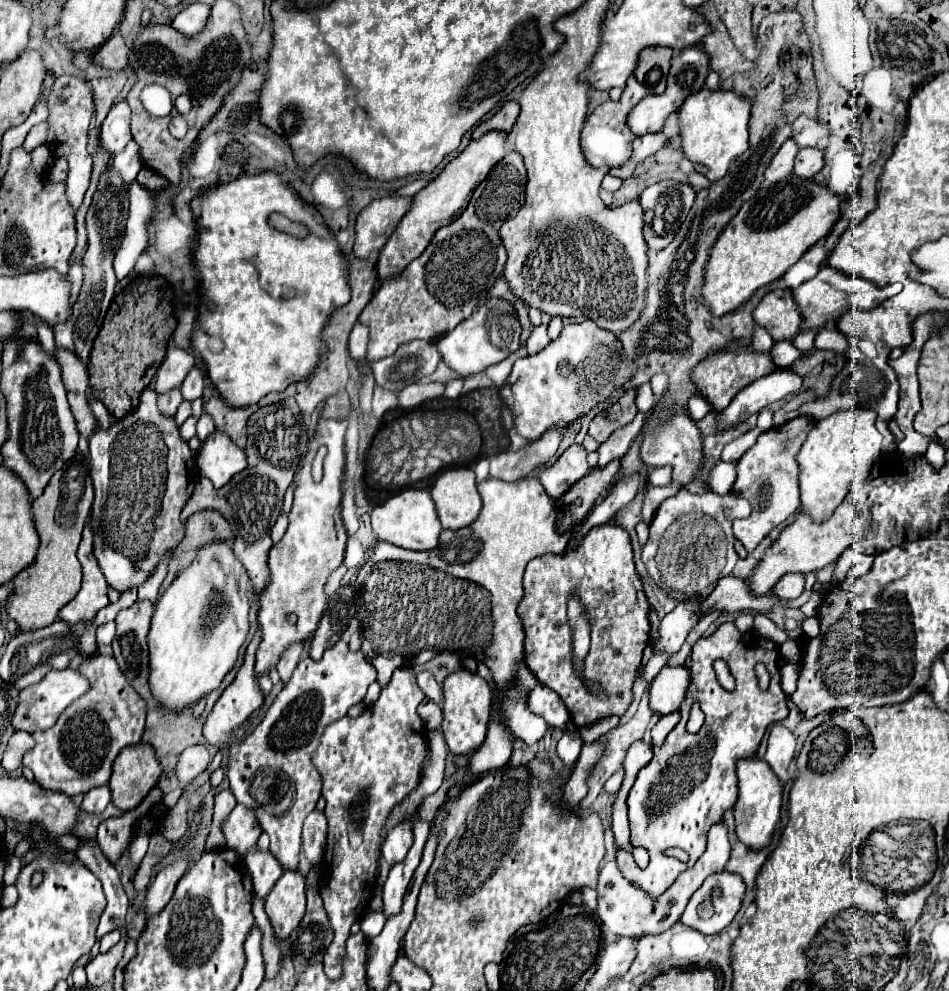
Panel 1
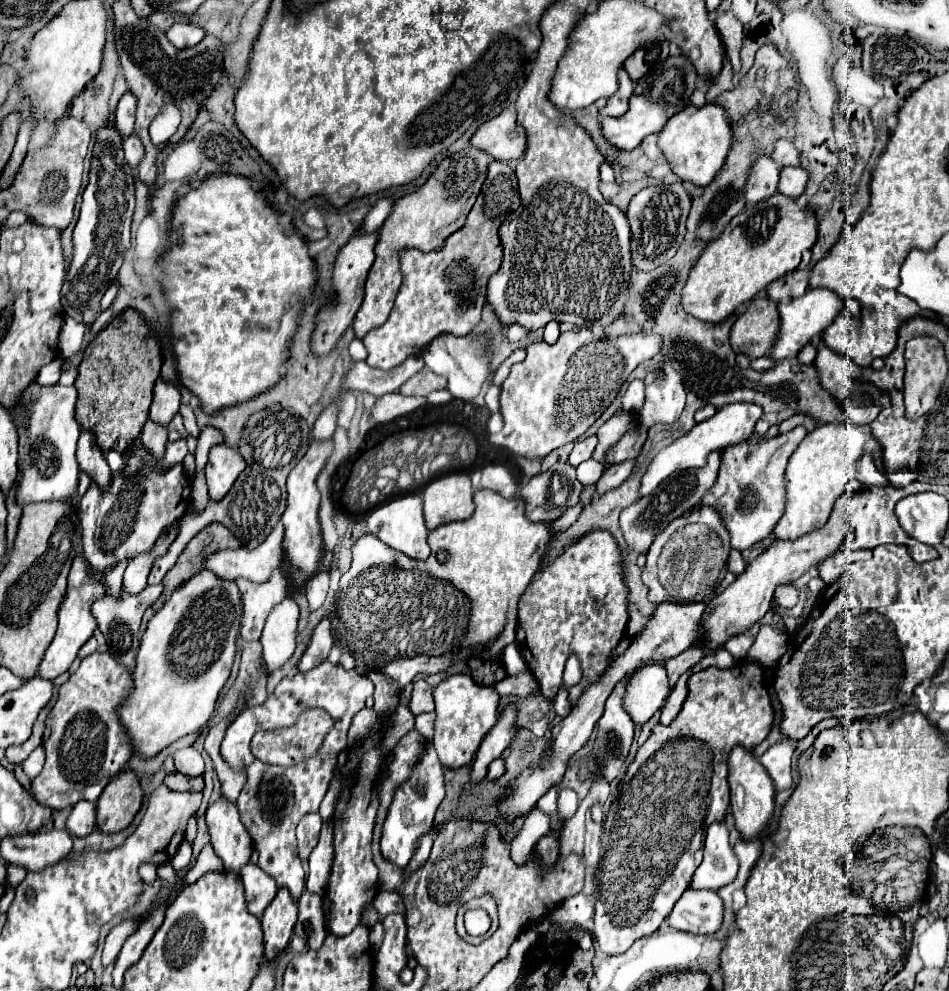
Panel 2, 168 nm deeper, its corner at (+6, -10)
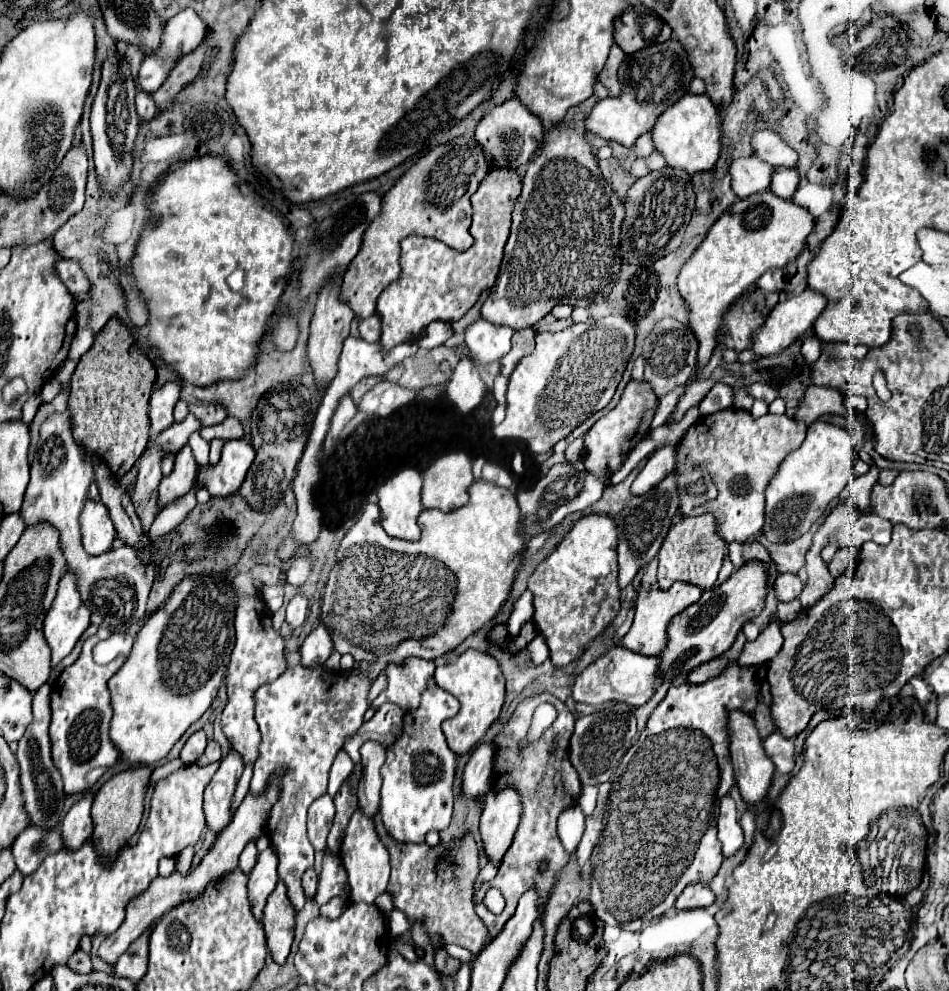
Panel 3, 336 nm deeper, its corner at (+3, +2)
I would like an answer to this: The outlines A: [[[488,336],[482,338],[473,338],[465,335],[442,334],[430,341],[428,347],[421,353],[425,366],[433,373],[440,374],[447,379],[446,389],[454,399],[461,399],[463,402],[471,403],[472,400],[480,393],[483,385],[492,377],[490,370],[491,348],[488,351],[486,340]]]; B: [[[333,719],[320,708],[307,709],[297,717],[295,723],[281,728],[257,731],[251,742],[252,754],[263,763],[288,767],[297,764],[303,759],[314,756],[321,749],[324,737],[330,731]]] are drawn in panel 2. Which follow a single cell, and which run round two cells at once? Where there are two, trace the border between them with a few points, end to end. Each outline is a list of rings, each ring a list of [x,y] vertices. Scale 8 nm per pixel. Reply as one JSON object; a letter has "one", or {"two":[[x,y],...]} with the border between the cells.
{"A":"one","B":"one"}

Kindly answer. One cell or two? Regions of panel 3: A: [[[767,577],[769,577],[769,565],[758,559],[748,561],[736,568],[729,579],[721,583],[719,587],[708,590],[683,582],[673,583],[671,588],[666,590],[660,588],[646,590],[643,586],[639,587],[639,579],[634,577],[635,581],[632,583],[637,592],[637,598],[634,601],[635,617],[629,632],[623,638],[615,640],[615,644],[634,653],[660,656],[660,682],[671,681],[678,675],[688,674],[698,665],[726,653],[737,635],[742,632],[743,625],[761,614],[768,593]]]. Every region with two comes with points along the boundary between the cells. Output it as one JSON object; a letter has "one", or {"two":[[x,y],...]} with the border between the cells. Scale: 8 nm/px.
{"A":{"two":[[702,590],[699,598],[679,612],[668,624],[667,641],[660,655]]}}

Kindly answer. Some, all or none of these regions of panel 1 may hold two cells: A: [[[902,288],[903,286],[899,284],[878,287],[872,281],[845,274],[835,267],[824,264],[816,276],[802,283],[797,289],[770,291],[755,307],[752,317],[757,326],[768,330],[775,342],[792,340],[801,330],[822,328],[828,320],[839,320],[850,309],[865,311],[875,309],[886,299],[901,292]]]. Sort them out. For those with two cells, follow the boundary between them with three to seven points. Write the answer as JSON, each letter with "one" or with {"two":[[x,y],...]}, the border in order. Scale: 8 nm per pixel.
{"A":{"two":[[793,291],[793,298],[803,317],[803,329]]}}

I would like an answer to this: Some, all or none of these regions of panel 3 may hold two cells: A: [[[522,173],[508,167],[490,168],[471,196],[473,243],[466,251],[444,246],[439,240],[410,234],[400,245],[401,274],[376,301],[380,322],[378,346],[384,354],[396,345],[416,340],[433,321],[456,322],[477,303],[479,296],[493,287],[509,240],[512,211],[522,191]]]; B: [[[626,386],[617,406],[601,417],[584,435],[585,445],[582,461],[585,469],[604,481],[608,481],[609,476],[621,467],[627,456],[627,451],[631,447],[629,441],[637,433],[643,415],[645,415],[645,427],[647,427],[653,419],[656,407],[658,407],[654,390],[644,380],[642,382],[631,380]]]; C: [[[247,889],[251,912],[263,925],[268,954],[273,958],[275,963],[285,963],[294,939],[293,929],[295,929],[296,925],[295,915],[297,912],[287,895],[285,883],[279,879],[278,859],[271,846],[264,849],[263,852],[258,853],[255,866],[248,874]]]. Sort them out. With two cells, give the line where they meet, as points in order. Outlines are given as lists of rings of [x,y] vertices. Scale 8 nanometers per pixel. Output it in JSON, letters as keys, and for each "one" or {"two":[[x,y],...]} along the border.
{"A":"one","B":"one","C":{"two":[[279,881],[268,895],[262,907],[263,914],[260,920]]}}

